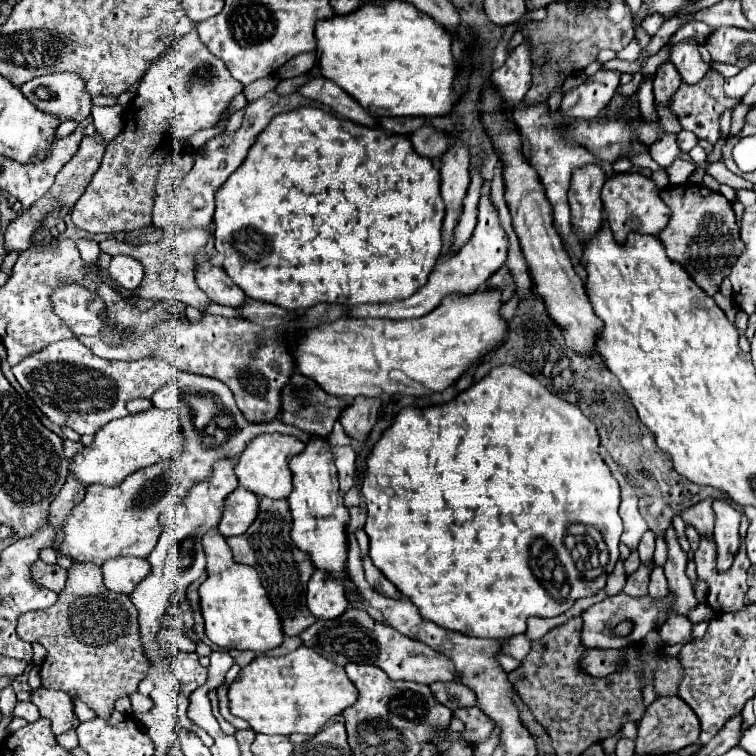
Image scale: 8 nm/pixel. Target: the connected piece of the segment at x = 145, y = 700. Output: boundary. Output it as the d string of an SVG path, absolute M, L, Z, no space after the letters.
M138 692L130 696L130 702L132 702L132 712L146 712L152 708L152 700L148 696L138 694Z

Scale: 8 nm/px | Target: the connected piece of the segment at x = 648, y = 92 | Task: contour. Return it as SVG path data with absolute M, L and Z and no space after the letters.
M654 74L644 76L644 82L638 88L638 92L636 92L640 110L642 110L642 118L650 120L650 122L656 120L656 100L654 100L654 92L652 92L652 82L654 82L654 79Z

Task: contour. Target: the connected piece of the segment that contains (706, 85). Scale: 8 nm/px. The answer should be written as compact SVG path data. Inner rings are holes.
M710 70L700 82L696 84L680 84L680 88L674 92L672 100L670 100L670 108L672 112L678 116L678 122L682 124L684 130L690 130L694 132L698 138L704 138L708 142L716 142L718 136L720 136L720 128L718 128L718 118L720 114L726 110L726 108L736 108L738 106L738 100L732 100L728 96L724 96L724 90L722 90L722 84L724 84L724 78L716 72L716 70Z

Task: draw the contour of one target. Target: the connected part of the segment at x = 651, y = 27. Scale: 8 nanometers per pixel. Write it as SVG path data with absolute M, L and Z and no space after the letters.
M648 14L648 16L644 18L644 22L642 22L642 28L644 28L648 34L654 34L654 32L660 28L662 22L664 22L664 18L662 18L660 14Z

